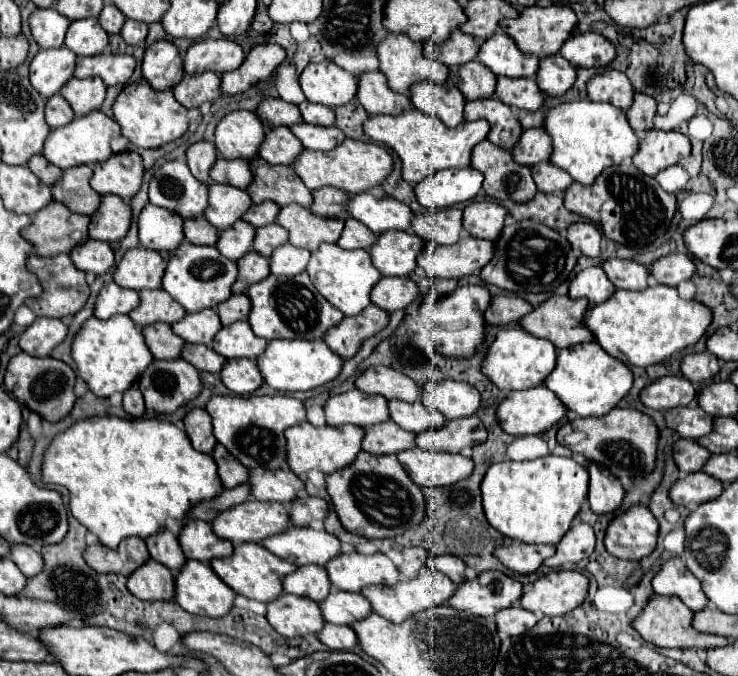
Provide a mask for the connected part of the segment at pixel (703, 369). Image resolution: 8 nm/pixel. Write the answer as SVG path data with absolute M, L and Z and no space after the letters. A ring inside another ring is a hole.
M696 352L696 354L686 354L680 362L680 372L686 380L692 384L704 382L710 376L714 376L720 370L718 358L708 354L708 352Z

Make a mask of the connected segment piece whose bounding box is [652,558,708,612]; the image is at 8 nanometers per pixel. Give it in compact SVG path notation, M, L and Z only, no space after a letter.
M672 558L662 564L662 568L652 578L652 588L658 594L676 594L692 612L704 608L708 604L708 598L704 596L700 582L692 572L688 572L682 558Z

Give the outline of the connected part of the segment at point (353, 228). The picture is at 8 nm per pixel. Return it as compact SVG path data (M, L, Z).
M346 218L346 226L344 226L342 236L340 236L340 240L336 244L340 248L346 248L346 250L354 250L354 248L364 248L366 250L374 242L376 242L376 234L370 228L366 228L358 220Z

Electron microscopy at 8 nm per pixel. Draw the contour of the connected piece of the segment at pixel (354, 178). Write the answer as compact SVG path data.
M346 138L338 148L332 148L328 152L316 152L316 150L300 152L300 156L294 160L294 170L308 190L334 186L346 194L356 194L378 186L390 174L392 156L378 144Z

